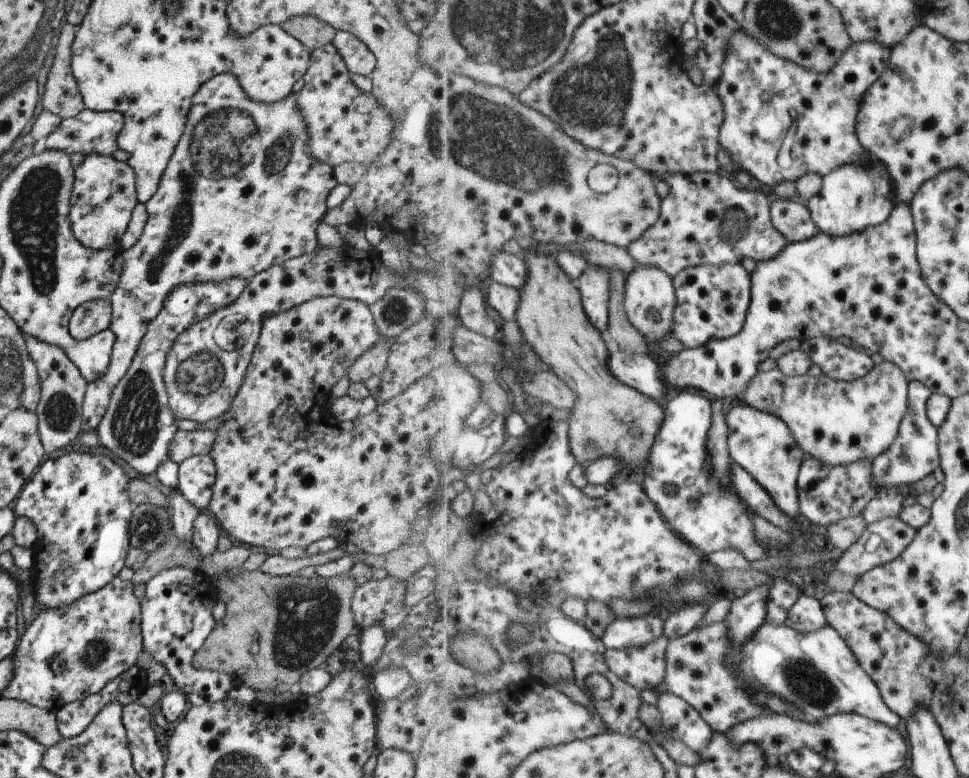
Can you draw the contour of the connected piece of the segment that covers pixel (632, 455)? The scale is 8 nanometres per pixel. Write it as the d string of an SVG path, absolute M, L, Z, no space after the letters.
M534 246L523 250L523 255L530 273L520 290L520 307L516 320L525 340L535 347L545 366L563 378L573 390L577 390L577 396L581 396L583 404L579 404L577 412L571 412L571 418L568 421L570 447L577 462L581 464L591 462L591 460L595 462L603 454L611 454L611 456L615 454L618 459L625 460L628 469L626 474L633 471L631 468L645 466L649 460L649 452L655 442L655 436L659 432L659 426L662 425L661 422L665 418L663 408L655 400L651 400L651 398L639 394L637 390L625 386L623 382L619 382L619 379L609 372L607 358L610 353L605 346L606 337L596 326L593 326L592 319L588 317L589 314L584 308L582 292L576 280L569 278L551 256L536 251Z

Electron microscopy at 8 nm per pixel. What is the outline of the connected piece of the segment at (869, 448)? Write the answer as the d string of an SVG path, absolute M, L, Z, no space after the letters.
M885 360L876 364L867 376L854 381L838 381L825 374L790 377L779 368L759 371L741 399L747 405L785 419L797 442L806 450L807 458L815 457L828 465L843 466L861 459L877 458L896 441L901 421L908 413L909 387L910 380L905 371L897 364Z

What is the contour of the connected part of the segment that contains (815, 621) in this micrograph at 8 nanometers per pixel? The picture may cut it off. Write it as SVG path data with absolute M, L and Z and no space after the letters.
M801 595L789 611L786 624L804 633L830 626L818 595L814 597Z

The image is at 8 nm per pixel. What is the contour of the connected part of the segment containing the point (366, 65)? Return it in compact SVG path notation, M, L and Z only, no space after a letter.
M336 30L331 43L341 55L348 72L365 76L369 76L370 72L373 72L375 56L356 36Z

